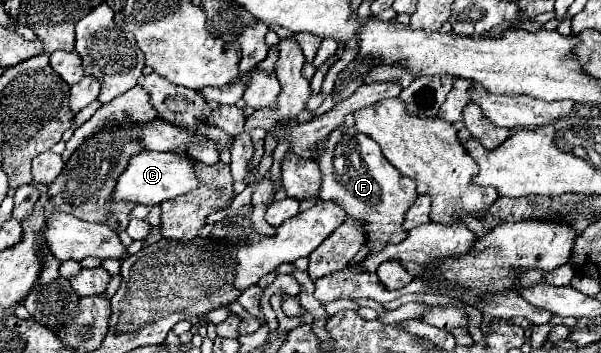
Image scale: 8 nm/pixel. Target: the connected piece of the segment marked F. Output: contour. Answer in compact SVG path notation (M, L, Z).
M337 126L323 148L323 154L317 158L319 168L323 170L323 186L321 200L339 202L343 210L359 220L369 220L367 238L373 242L371 250L379 250L387 242L401 242L405 238L405 230L401 228L403 214L407 206L417 198L415 182L411 178L403 178L385 158L381 146L367 138L367 134L359 134L353 126Z

